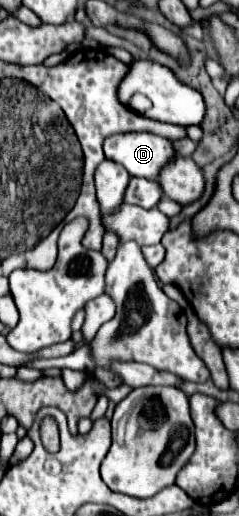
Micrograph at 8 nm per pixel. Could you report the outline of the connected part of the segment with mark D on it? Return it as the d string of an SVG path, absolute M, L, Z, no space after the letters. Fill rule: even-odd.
M147 131L115 133L103 143L105 157L123 165L131 177L157 181L167 167L167 161L177 157L173 141Z

